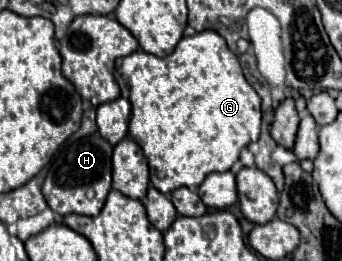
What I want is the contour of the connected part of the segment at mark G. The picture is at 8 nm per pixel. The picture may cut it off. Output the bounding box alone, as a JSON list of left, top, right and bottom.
[115,30,261,194]

